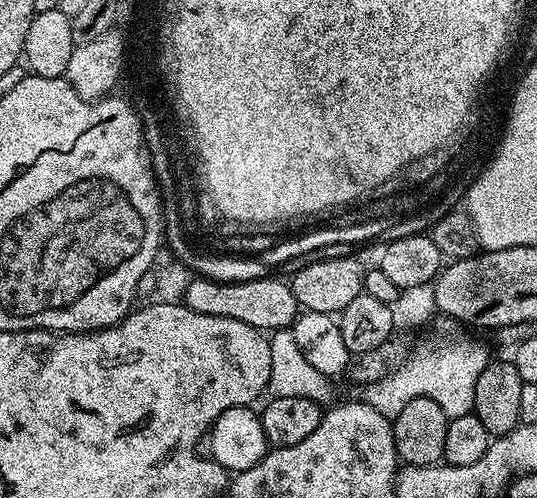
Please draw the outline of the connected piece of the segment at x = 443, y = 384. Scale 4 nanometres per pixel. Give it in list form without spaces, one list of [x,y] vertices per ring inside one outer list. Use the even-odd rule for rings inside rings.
[[[427,336],[407,356],[404,364],[396,363],[386,376],[374,381],[362,389],[364,404],[373,406],[382,416],[393,418],[401,414],[402,408],[413,398],[431,398],[445,410],[448,418],[452,416],[470,416],[475,406],[477,378],[489,362],[487,348],[471,336]]]

